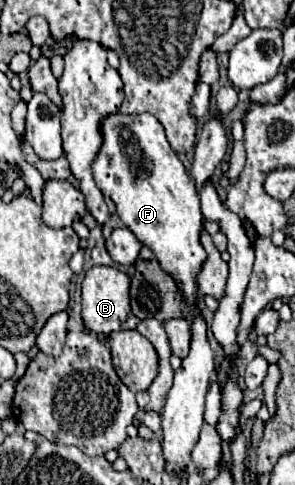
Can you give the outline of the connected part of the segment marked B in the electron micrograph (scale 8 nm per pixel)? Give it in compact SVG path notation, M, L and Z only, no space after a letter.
M94 266L86 272L86 278L82 282L82 318L84 326L94 334L112 334L114 330L122 328L122 322L126 320L130 312L130 278L120 272L118 268L108 266Z

